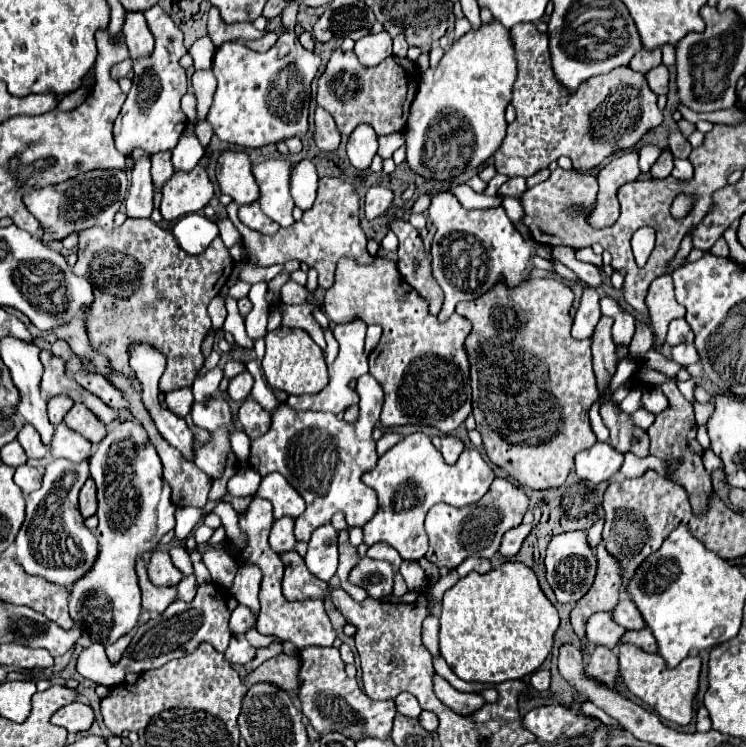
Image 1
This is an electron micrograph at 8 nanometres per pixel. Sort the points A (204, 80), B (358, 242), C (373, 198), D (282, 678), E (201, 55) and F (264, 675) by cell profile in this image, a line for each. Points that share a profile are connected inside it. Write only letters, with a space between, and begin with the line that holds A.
A
B
C
D F
E

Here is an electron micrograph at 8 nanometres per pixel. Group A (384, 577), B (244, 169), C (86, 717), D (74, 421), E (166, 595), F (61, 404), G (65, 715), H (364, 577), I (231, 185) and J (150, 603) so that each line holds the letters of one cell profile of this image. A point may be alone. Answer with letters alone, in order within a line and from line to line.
A H
B I
C G
D
E J
F

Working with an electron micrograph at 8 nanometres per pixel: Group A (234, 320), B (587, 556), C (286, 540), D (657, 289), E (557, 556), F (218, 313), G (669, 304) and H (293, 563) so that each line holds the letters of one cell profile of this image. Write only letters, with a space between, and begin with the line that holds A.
A
B E
C
D G
F
H

